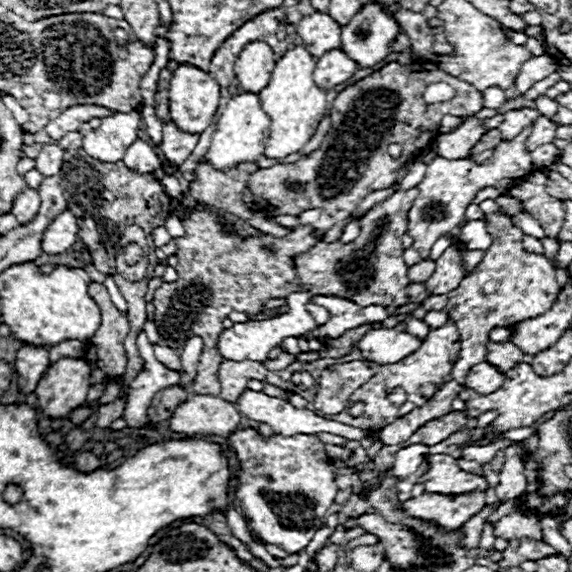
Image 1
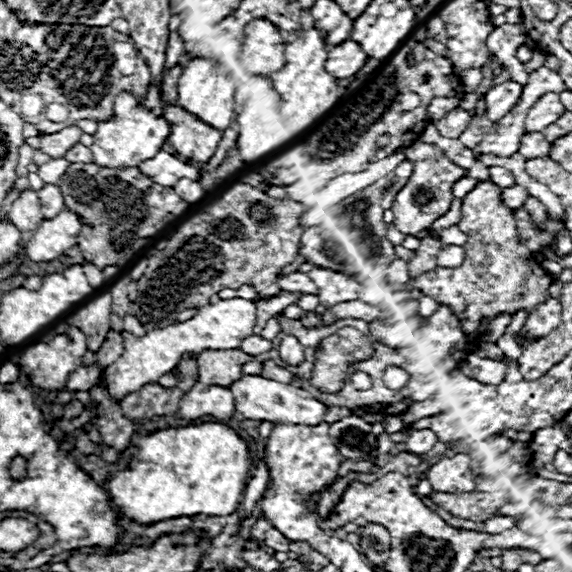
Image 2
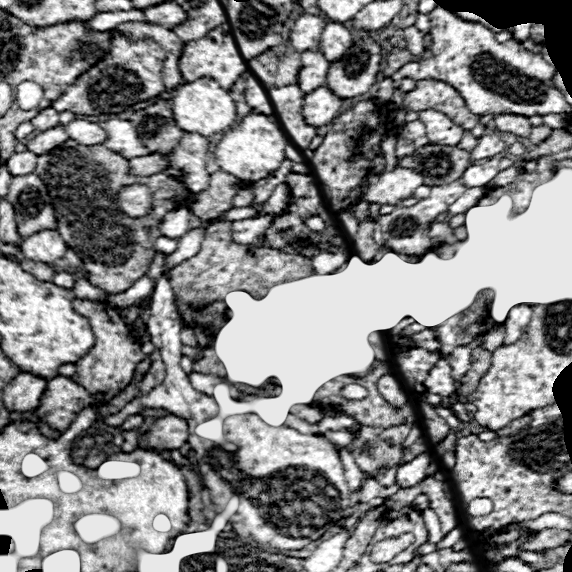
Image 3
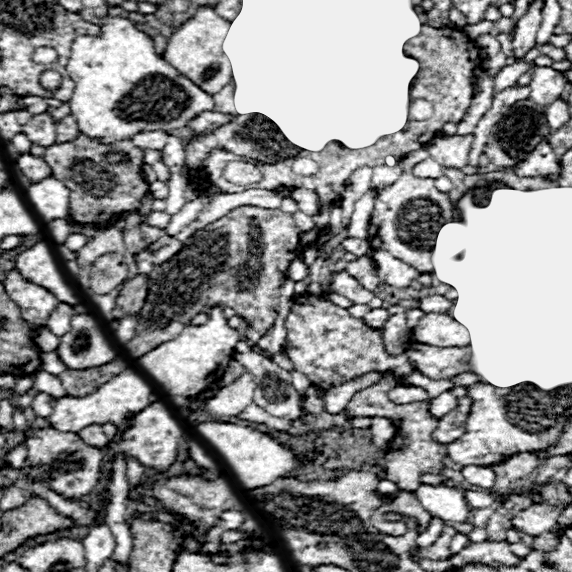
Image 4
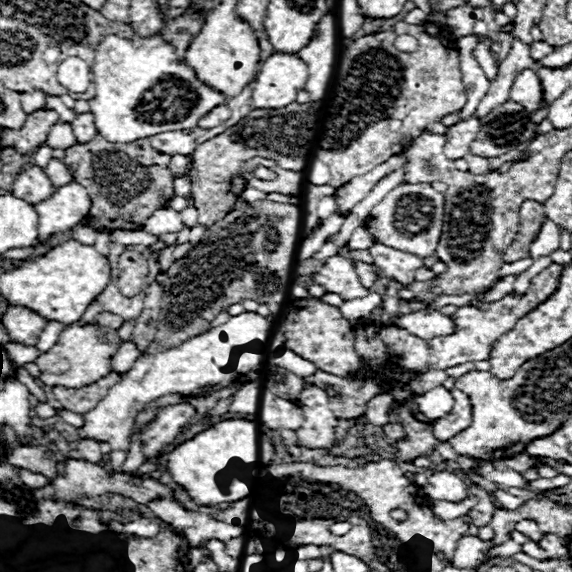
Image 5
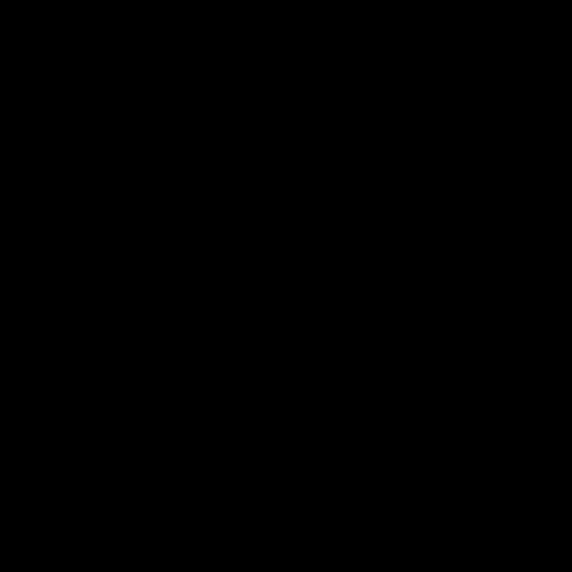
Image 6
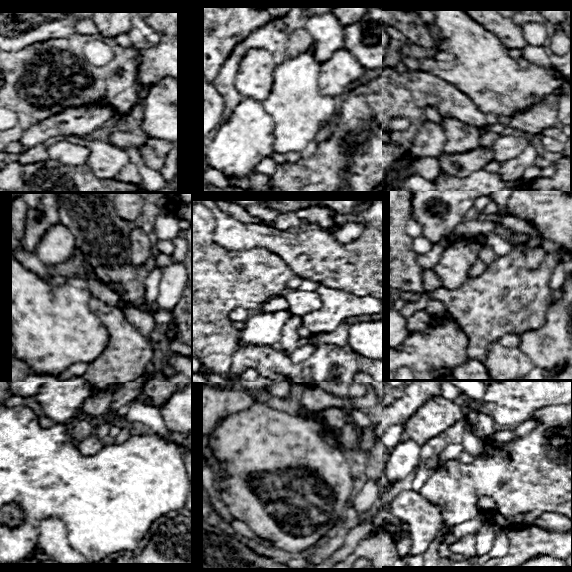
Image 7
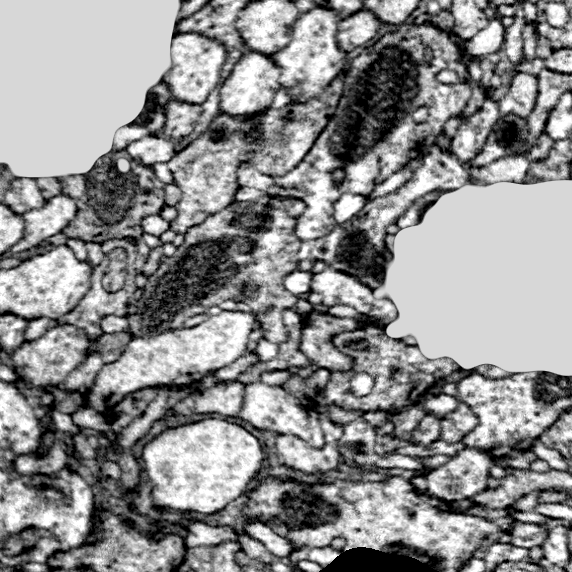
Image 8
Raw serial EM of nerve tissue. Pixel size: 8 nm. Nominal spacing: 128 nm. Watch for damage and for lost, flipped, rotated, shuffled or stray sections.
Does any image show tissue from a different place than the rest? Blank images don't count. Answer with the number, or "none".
none

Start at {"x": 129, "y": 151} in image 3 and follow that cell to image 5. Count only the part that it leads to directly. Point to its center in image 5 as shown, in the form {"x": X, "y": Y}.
{"x": 169, "y": 143}

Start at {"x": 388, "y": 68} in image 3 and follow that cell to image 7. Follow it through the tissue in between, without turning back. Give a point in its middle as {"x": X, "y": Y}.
{"x": 411, "y": 51}

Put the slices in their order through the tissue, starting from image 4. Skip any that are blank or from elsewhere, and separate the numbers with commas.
4, 5, 8, 2, 1, 7, 3

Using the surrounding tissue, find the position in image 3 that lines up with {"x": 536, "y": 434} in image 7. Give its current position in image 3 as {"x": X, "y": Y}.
{"x": 514, "y": 439}

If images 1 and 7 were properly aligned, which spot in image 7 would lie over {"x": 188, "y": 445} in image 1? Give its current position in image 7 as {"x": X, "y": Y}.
{"x": 183, "y": 434}

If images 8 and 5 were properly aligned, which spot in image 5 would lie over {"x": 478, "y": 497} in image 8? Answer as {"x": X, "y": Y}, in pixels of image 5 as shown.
{"x": 465, "y": 495}

